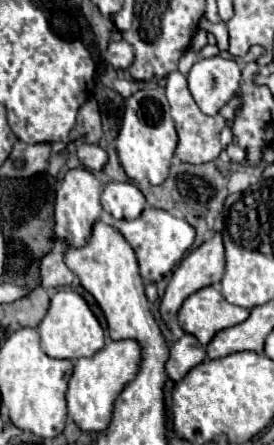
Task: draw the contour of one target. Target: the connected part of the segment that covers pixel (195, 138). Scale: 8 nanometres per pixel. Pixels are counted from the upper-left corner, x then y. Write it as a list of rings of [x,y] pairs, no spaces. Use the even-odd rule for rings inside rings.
[[[171,72],[167,78],[167,86],[165,86],[165,96],[169,100],[171,106],[171,118],[175,122],[177,134],[179,134],[179,144],[175,150],[175,156],[181,162],[189,162],[189,164],[203,164],[203,162],[211,162],[213,158],[219,156],[221,150],[225,150],[227,144],[233,142],[233,132],[231,132],[231,124],[233,124],[233,116],[235,110],[241,106],[241,98],[233,98],[215,118],[205,116],[199,106],[195,104],[189,88],[187,88],[187,80],[181,72]]]

